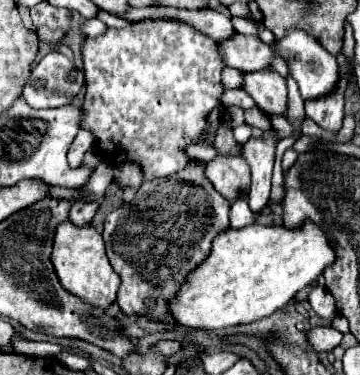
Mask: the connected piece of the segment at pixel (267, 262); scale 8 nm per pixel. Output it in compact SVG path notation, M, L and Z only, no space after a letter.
M306 221L302 229L264 227L258 223L252 223L242 229L226 229L224 233L216 235L208 257L186 277L186 283L170 299L168 313L178 325L206 331L252 323L286 307L296 295L296 291L300 291L302 287L312 283L318 275L322 275L322 271L328 265L332 265L334 259L336 259L334 249L330 247L324 231L312 221Z

